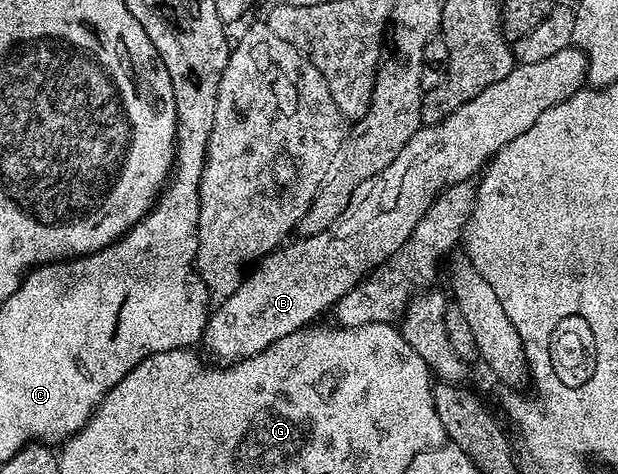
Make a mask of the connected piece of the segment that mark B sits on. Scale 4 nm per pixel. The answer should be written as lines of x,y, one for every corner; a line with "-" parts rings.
571,47
556,51
556,55
540,63
518,65
508,71
504,79
492,83
492,87
484,87
484,91
480,91
476,99
468,99
464,107
452,111
452,115
448,115
440,123
419,127
416,135
412,135
412,139
404,143
404,151
400,151
400,155
396,155
396,159
392,159
392,163
388,163
384,171
372,175
372,179
356,187
348,207
344,207
340,219
336,219
332,227
307,237
299,236
298,241
291,240
275,249
257,262
253,272
243,280
240,287
236,287
236,291
232,291
232,295
217,302
218,309
216,305
206,319
203,346
206,345
212,354
222,359
221,362
233,363
259,354
272,343
284,339
284,335
292,335
296,330
317,322
321,318
318,316
325,309
333,310
338,300
348,295
348,291
361,283
363,277
369,277
379,265
383,265
390,260
391,255
400,251
404,239
412,235
416,223
424,219
428,207
432,207
434,200
449,185
470,181
474,172
477,174
494,154
512,143
512,139
524,135
524,131
528,131
528,127
532,127
532,123
536,123
536,119
540,119
544,111
548,111
556,103
566,101
586,84
586,54
577,47

